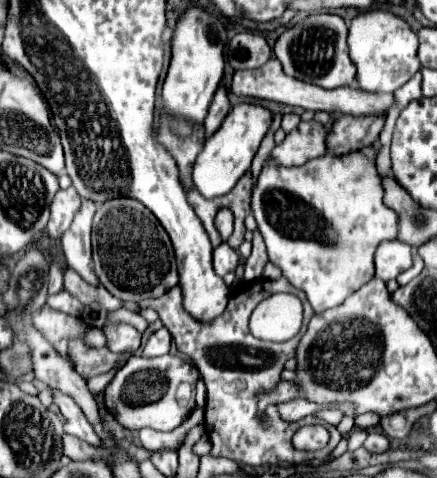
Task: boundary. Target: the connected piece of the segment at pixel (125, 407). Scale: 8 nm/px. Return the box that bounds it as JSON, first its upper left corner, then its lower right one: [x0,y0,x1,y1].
[104,354,200,432]

